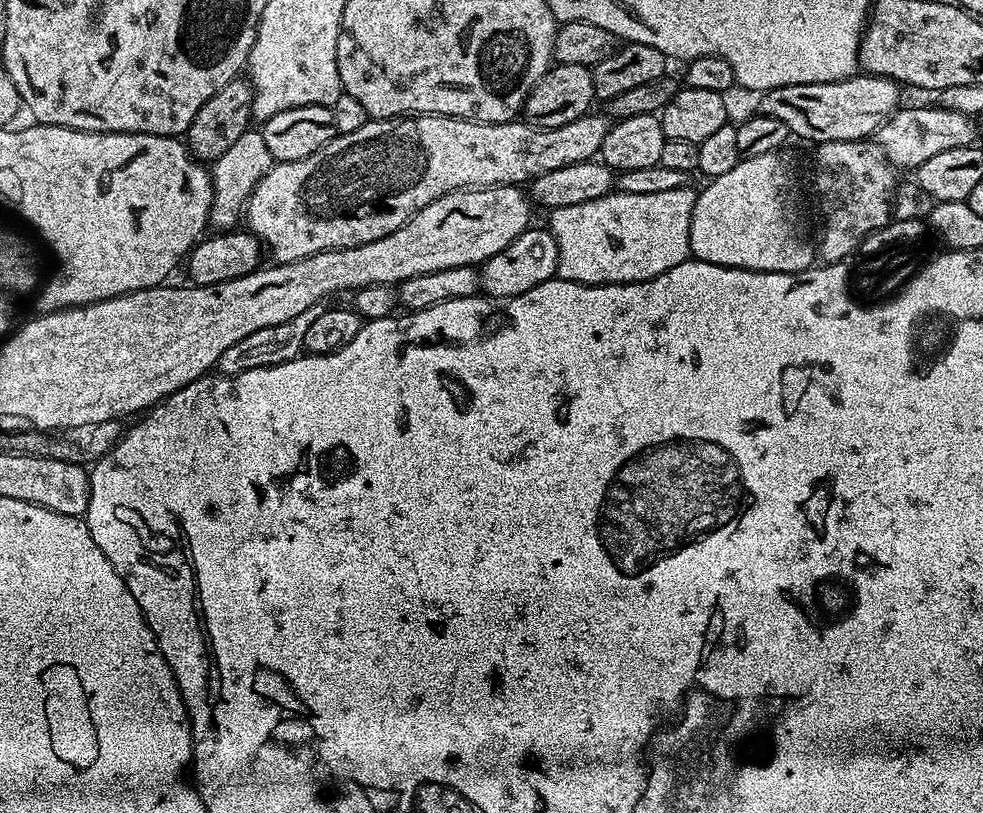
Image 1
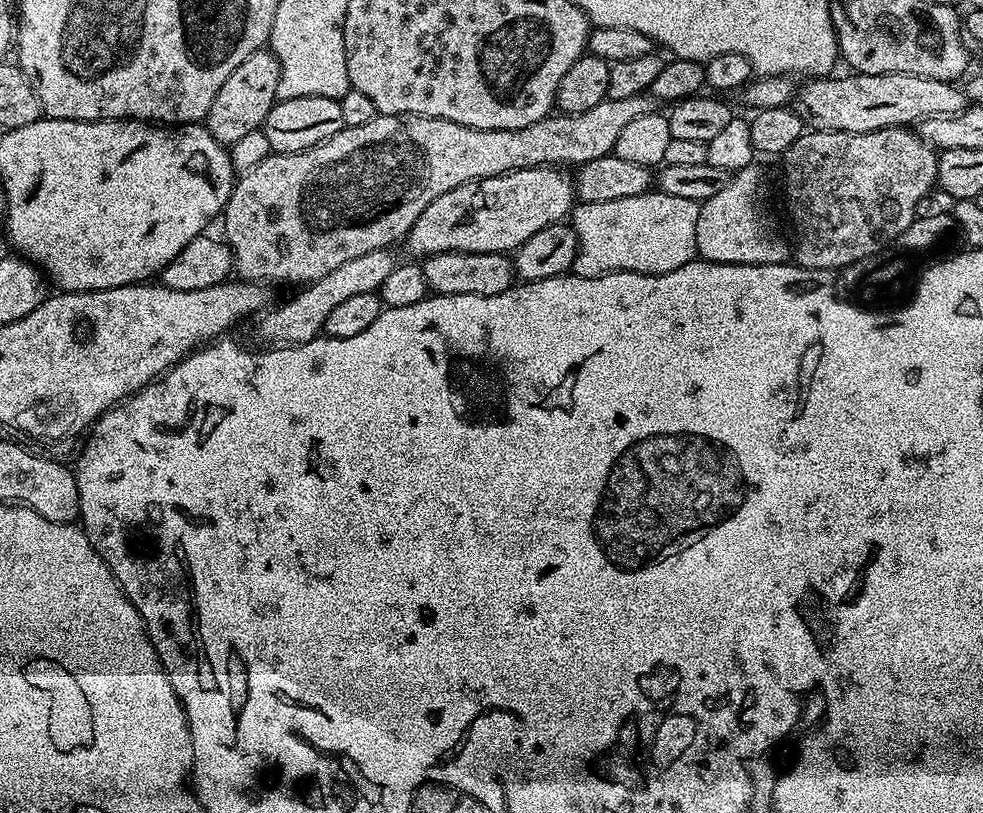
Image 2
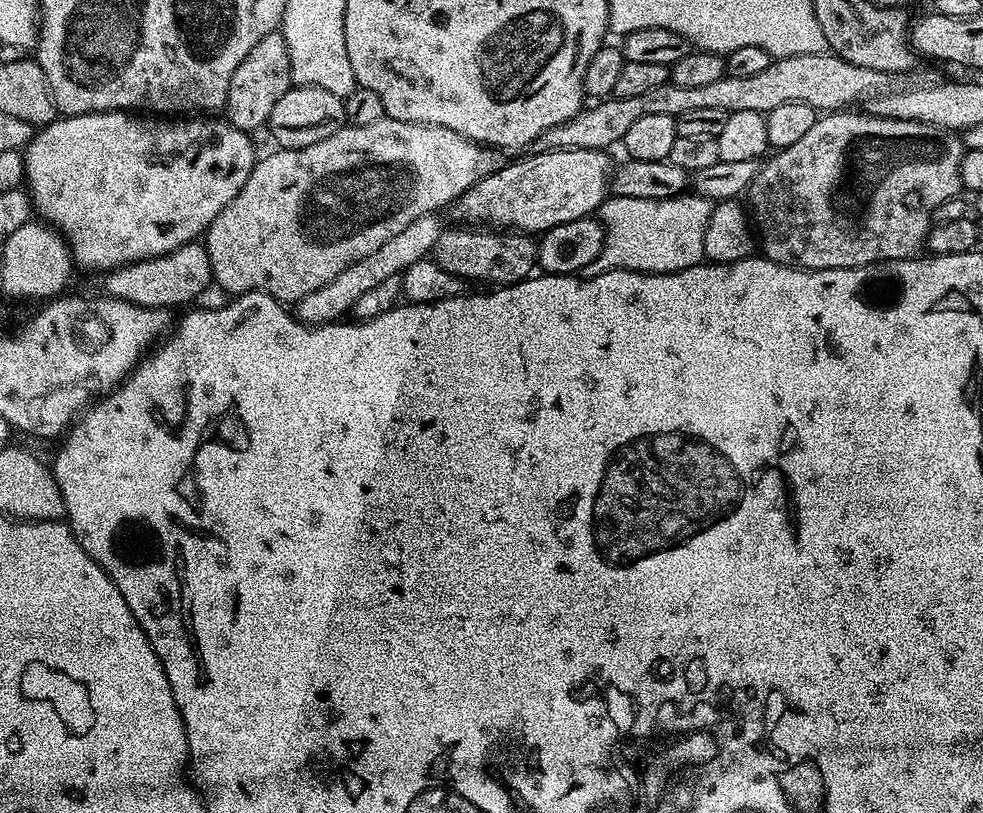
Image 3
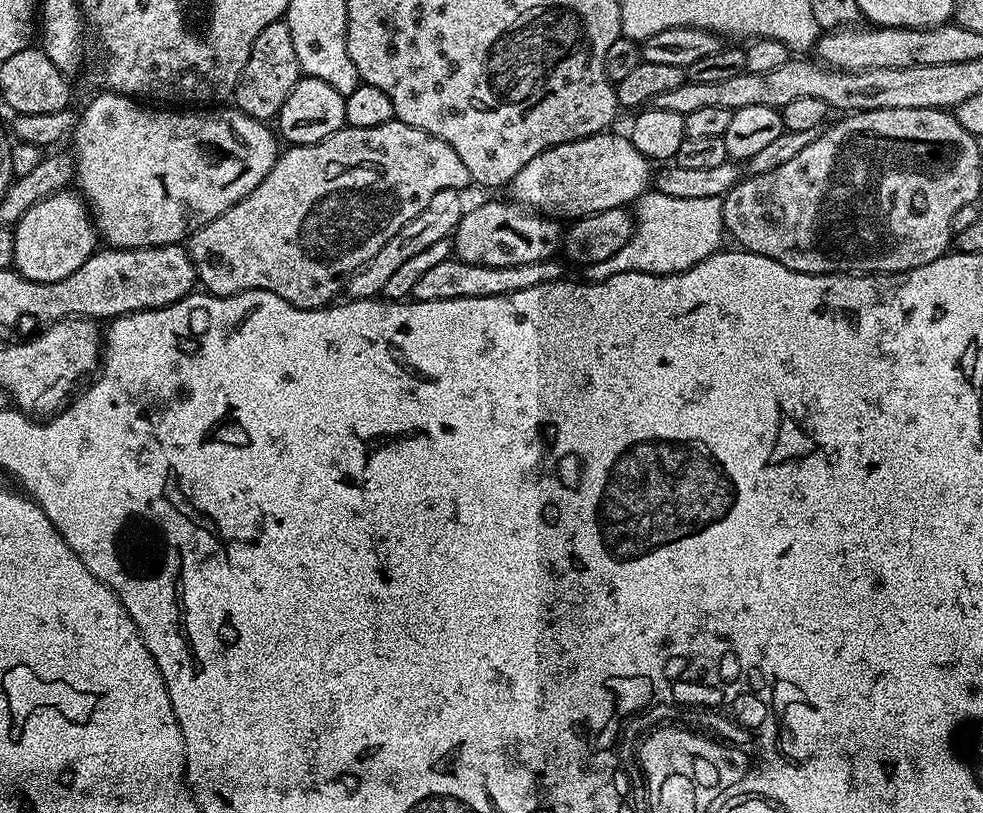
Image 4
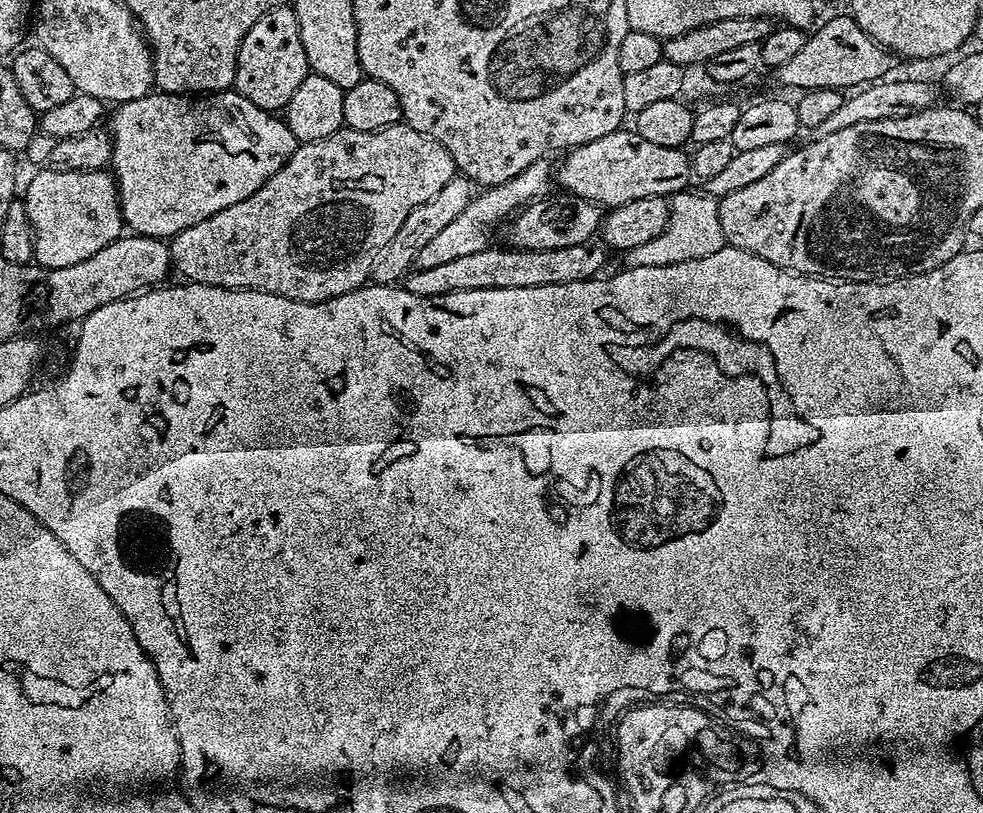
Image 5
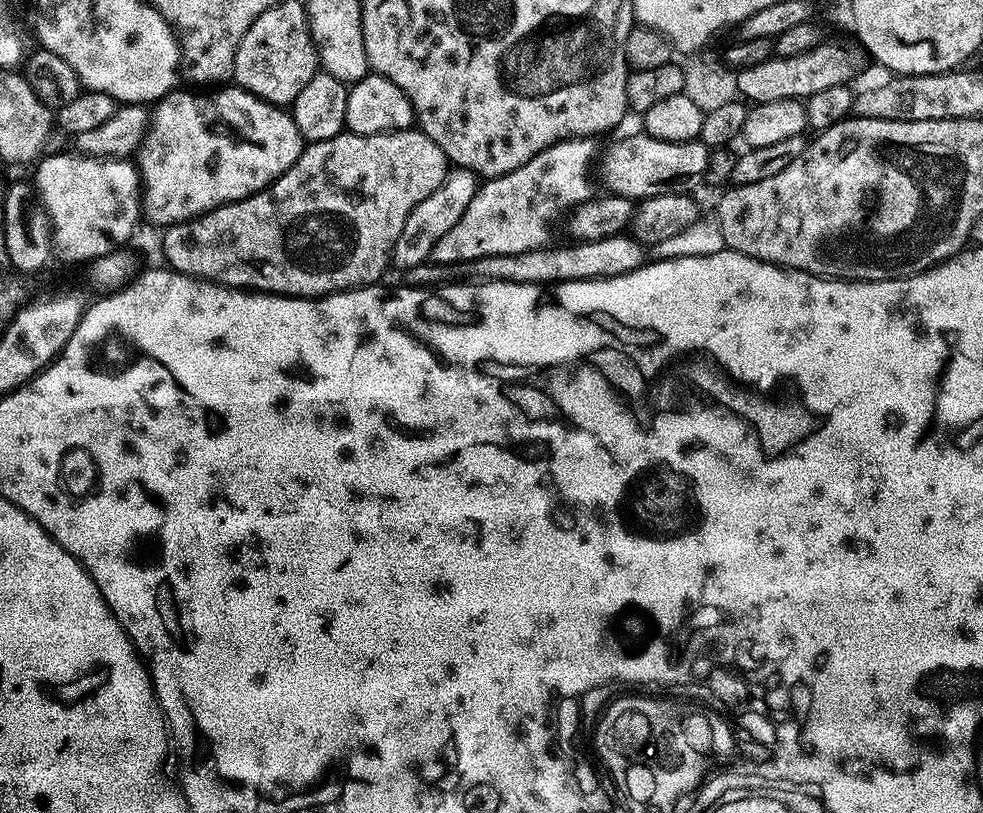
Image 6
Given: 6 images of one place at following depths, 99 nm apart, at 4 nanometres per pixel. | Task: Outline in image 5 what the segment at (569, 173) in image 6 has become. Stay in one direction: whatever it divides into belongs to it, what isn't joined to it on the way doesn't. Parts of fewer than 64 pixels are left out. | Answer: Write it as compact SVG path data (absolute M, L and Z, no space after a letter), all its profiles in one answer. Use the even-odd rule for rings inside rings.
M547 159L534 162L522 170L510 182L502 182L493 188L484 188L480 193L473 195L472 201L450 222L450 226L445 226L422 250L418 250L418 258L415 267L422 270L430 270L430 266L442 266L446 262L454 262L457 258L463 258L466 254L475 254L478 250L489 247L494 228L499 229L513 214L520 211L525 204L531 204L533 200L538 200L549 195L548 187L554 184L554 168L548 165Z

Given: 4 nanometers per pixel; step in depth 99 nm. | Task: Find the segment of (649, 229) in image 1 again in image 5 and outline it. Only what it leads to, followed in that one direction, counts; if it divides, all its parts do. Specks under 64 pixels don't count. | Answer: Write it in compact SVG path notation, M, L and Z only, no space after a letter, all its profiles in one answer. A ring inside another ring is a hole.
M685 190L676 192L668 200L668 221L658 238L650 238L643 246L634 246L626 254L626 264L630 268L642 266L674 266L678 262L690 262L694 258L706 258L718 254L726 247L722 234L722 221L718 218L720 209L717 197L703 191Z

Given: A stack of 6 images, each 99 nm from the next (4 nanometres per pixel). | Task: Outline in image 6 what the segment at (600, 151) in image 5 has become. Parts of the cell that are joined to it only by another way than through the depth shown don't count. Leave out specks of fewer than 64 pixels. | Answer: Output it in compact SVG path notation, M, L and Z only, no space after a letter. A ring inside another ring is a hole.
M650 135L628 136L612 150L606 162L608 180L617 196L627 196L633 202L643 202L650 196L662 194L685 194L693 191L699 180L703 181L708 174L710 149L700 143L699 139L686 142L662 142Z

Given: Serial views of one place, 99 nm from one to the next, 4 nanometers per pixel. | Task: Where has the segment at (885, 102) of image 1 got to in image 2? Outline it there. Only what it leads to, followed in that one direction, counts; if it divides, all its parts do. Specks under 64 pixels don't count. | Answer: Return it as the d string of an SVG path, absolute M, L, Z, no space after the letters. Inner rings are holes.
M901 72L847 75L809 79L805 83L808 85L795 93L794 111L804 119L805 125L821 132L873 132L914 126L927 116L959 116L966 107L963 91L946 80Z

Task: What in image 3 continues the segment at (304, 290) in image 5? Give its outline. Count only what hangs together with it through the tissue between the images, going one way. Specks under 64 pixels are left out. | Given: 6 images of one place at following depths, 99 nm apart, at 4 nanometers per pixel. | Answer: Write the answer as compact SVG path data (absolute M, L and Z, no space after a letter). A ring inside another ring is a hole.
M382 119L370 126L358 126L357 128L345 126L340 128L330 138L322 138L322 142L314 142L314 146L305 148L280 148L277 152L261 155L252 168L250 178L238 190L238 194L225 208L220 211L218 218L210 222L207 232L202 237L204 249L210 258L210 270L215 287L220 287L228 294L243 294L245 292L265 292L285 306L295 306L299 300L306 298L306 294L314 294L330 282L330 278L338 278L346 266L374 254L382 242L394 238L394 234L402 234L414 218L422 218L429 214L439 213L439 208L455 205L456 199L470 186L484 176L489 176L502 167L501 153L495 148L485 148L477 144L475 140L468 140L462 134L454 134L454 130L446 130L446 126L430 126L429 124L411 124L410 122L398 122L397 120Z

